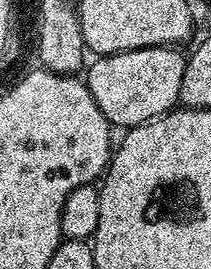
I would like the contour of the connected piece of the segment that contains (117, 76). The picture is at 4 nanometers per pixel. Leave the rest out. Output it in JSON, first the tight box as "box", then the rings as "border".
{"box":[85,46,187,127],"border":[[[175,46],[126,50],[120,54],[96,57],[95,63],[86,67],[85,81],[89,92],[112,127],[140,126],[176,109],[180,101],[182,73],[185,72],[187,62],[184,52],[179,50],[182,49]]]}

